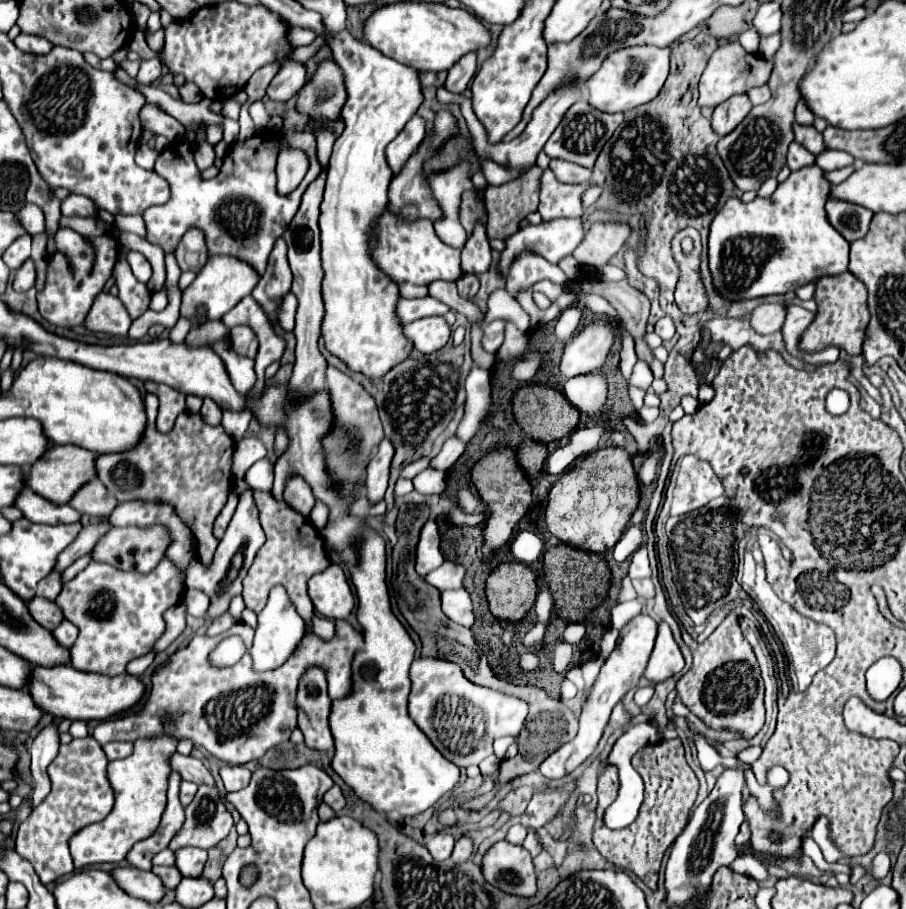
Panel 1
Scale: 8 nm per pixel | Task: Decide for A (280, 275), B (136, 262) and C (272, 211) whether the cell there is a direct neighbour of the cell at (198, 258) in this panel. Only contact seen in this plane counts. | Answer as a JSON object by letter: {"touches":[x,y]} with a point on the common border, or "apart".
{"A":"apart","B":"apart","C":{"touches":[202,237]}}

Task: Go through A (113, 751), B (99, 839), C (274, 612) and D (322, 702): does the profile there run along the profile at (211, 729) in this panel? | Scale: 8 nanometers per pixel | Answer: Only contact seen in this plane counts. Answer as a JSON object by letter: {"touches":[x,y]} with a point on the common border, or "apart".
{"A":{"touches":[118,741]},"B":{"touches":[157,737]},"C":{"touches":[273,669]},"D":{"touches":[298,684]}}

